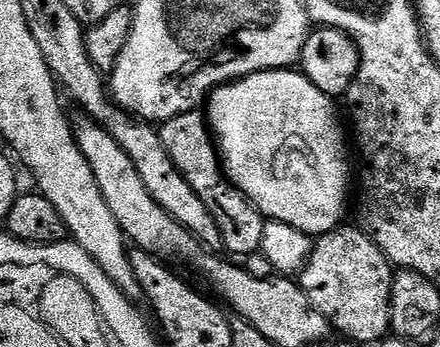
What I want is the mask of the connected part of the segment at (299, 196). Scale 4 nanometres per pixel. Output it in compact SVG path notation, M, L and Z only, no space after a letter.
M270 69L264 73L240 77L238 81L219 86L210 94L205 105L205 116L209 122L209 128L213 134L213 140L217 146L227 180L247 196L264 218L292 225L297 227L297 231L308 235L322 235L340 228L344 224L343 208L347 205L347 184L351 181L351 169L347 166L346 155L343 154L343 133L339 130L339 121L335 118L335 109L331 105L334 105L332 98L317 91L317 87L313 87L313 83L309 83L309 79L303 76L302 72L291 69Z

